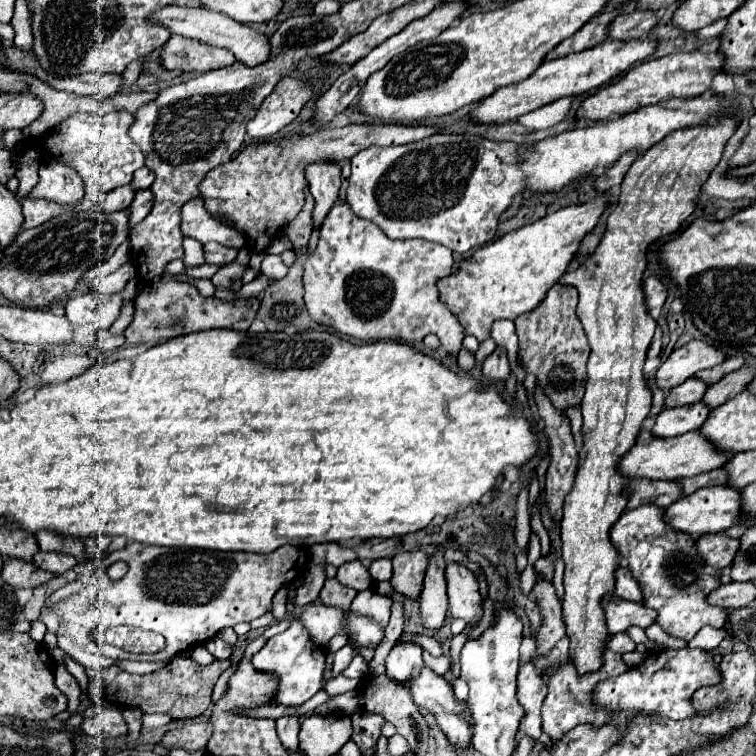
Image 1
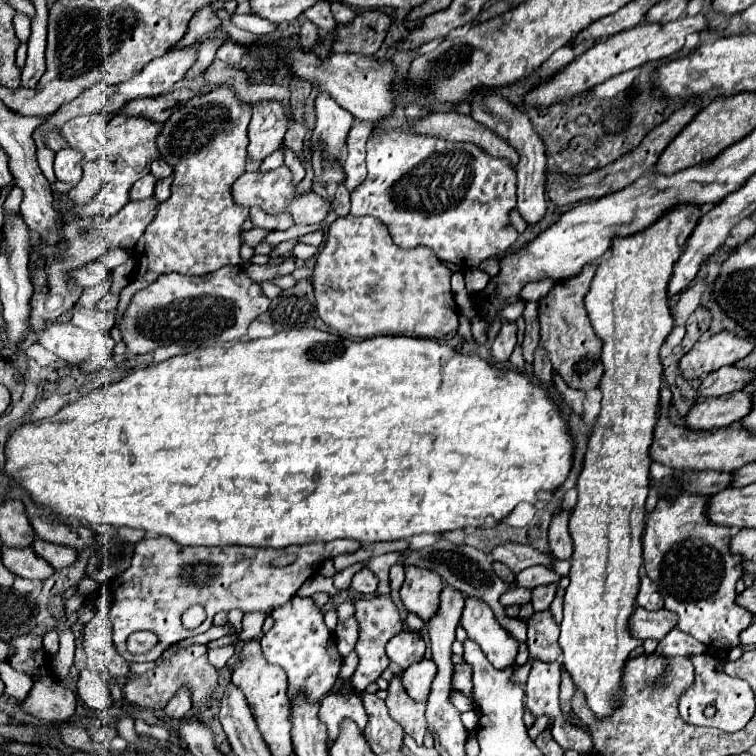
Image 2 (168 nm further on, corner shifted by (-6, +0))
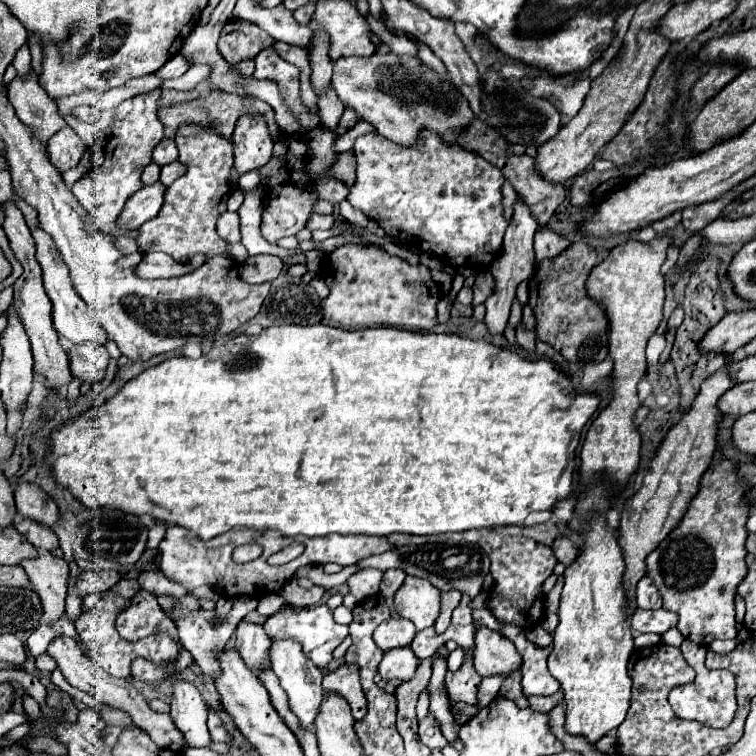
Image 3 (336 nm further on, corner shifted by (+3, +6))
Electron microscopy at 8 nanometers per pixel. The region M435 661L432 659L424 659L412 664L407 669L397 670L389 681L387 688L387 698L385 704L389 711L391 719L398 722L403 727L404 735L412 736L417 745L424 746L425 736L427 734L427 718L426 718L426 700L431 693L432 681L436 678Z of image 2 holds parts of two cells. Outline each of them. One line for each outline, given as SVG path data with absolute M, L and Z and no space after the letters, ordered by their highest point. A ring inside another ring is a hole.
M424 659L417 664L412 664L407 669L397 670L397 673L400 675L407 695L416 702L426 702L437 671L434 660Z
M399 673L389 681L385 704L391 719L403 727L404 735L412 736L417 745L424 746L427 734L426 702L416 702L404 691Z

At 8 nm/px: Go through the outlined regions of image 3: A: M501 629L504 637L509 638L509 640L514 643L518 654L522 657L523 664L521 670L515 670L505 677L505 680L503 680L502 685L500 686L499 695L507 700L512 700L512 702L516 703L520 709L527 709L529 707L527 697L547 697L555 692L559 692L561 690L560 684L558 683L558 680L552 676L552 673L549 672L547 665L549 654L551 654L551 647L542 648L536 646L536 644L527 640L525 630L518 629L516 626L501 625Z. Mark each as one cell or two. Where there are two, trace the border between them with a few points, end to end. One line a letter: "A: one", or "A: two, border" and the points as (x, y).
A: two, border (521, 670), (520, 682), (522, 692), (526, 697)

